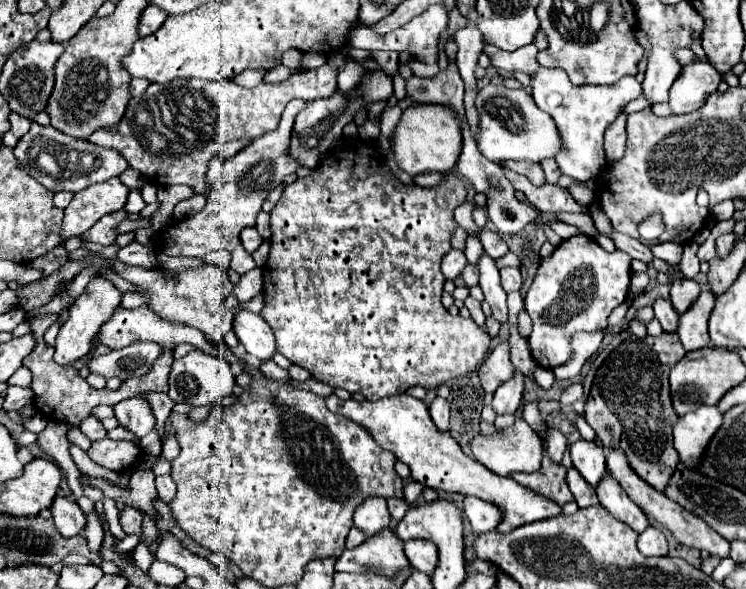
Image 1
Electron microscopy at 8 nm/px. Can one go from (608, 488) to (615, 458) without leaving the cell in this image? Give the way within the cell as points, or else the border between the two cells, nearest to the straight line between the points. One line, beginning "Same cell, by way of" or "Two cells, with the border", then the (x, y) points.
Two cells, with the border (607, 475), (615, 478), (620, 483), (626, 494), (651, 520)

